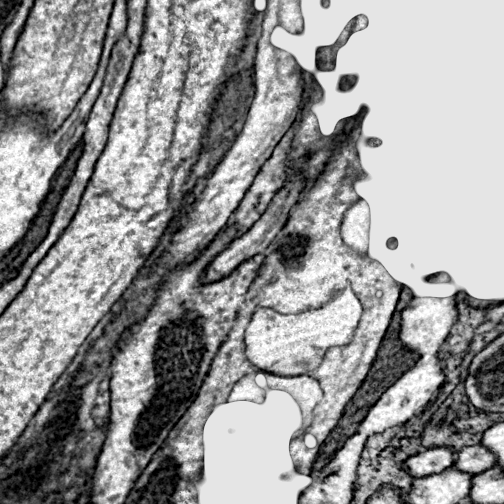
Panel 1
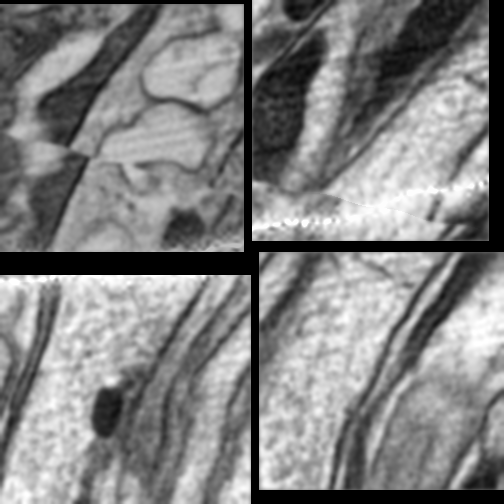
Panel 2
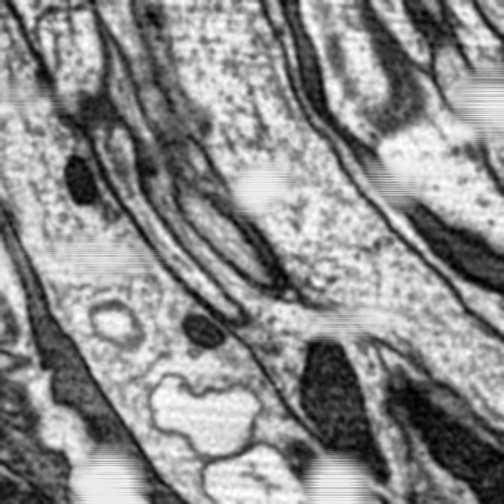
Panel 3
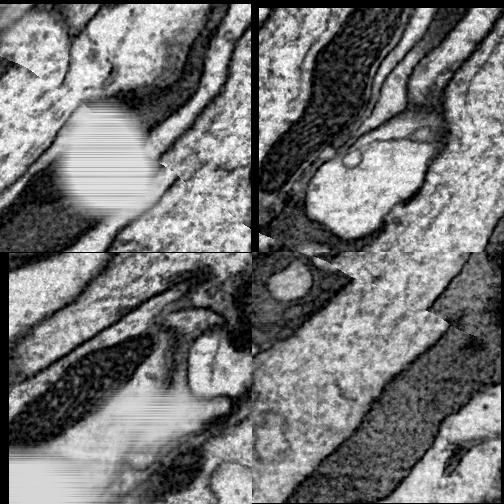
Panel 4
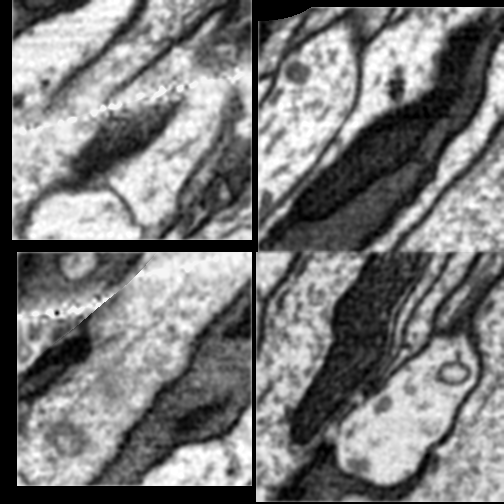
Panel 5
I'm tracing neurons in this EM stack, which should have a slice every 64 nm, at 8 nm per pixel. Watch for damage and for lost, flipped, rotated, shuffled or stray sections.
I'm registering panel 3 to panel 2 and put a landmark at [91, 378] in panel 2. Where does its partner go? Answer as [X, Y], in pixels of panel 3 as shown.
[68, 216]

